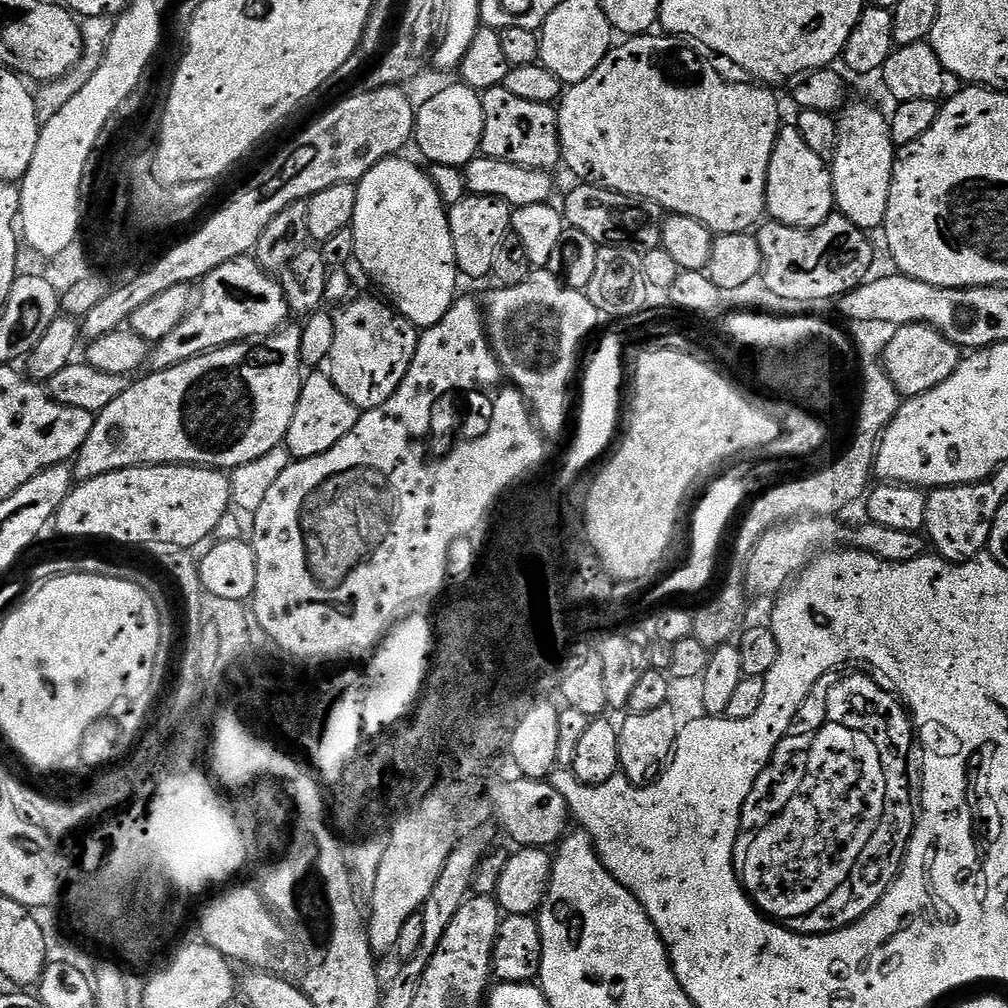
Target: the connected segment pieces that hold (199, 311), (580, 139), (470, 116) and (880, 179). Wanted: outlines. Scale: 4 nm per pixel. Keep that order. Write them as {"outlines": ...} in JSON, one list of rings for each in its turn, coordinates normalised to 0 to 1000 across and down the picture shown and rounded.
{"outlines":[[[[249,253],[237,254],[216,264],[216,268],[197,279],[196,286],[198,295],[195,298],[193,295],[181,319],[177,319],[165,335],[150,342],[150,368],[169,367],[211,345],[261,338],[287,320],[288,309],[277,277]]],[[[651,35],[628,36],[615,42],[619,44],[612,43],[603,51],[601,58],[597,58],[597,62],[593,62],[591,68],[581,77],[577,77],[577,81],[559,88],[552,107],[556,157],[559,166],[563,166],[572,175],[570,177],[572,180],[580,183],[592,183],[594,187],[604,190],[613,190],[616,194],[641,198],[656,207],[664,206],[662,208],[664,211],[684,214],[696,220],[707,232],[719,234],[749,227],[755,221],[760,210],[758,197],[760,196],[762,166],[770,144],[770,135],[776,126],[774,103],[770,100],[769,93],[766,92],[769,90],[765,86],[755,85],[750,81],[735,81],[730,87],[718,87],[718,83],[698,83],[698,87],[690,87],[690,91],[671,91],[671,87],[663,87],[663,83],[659,83],[659,79],[655,79],[655,71],[651,71],[651,63],[647,63],[647,52],[655,52],[655,48],[663,48],[663,35]]],[[[451,81],[427,96],[413,110],[411,143],[426,162],[450,164],[459,167],[477,150],[478,129],[481,128],[481,114],[478,112],[477,92],[471,87]]],[[[845,101],[838,102],[835,108],[835,114],[829,120],[829,128],[831,129],[831,141],[829,142],[829,148],[825,154],[823,160],[823,170],[825,173],[825,188],[827,188],[827,196],[829,197],[827,206],[830,211],[839,216],[843,216],[843,220],[847,220],[847,224],[857,227],[858,230],[865,232],[867,228],[876,227],[877,217],[879,216],[879,203],[883,201],[883,185],[885,184],[885,178],[887,177],[887,161],[889,160],[889,143],[883,137],[883,125],[881,124],[882,116],[877,115],[868,107],[865,103],[845,103]]]]}

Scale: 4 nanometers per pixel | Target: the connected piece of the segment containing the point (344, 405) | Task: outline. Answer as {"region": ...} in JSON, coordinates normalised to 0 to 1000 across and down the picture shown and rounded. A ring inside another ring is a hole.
{"region":[[[324,368],[310,369],[307,373],[305,370],[304,376],[298,382],[298,394],[296,403],[292,407],[292,415],[288,415],[288,427],[282,436],[287,453],[290,456],[303,456],[312,454],[315,450],[323,450],[327,442],[335,442],[335,438],[339,438],[339,435],[343,435],[343,431],[351,427],[351,423],[357,418],[357,410],[358,406],[353,405],[351,399],[347,399],[347,395],[343,395],[339,387],[335,387],[335,383],[331,383],[328,372]]]}

